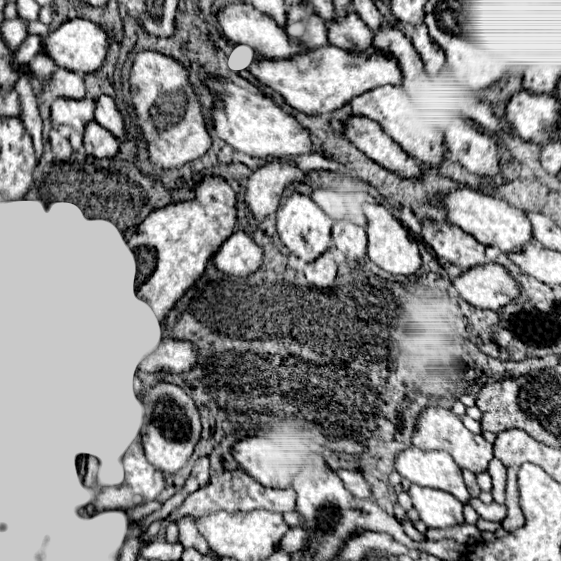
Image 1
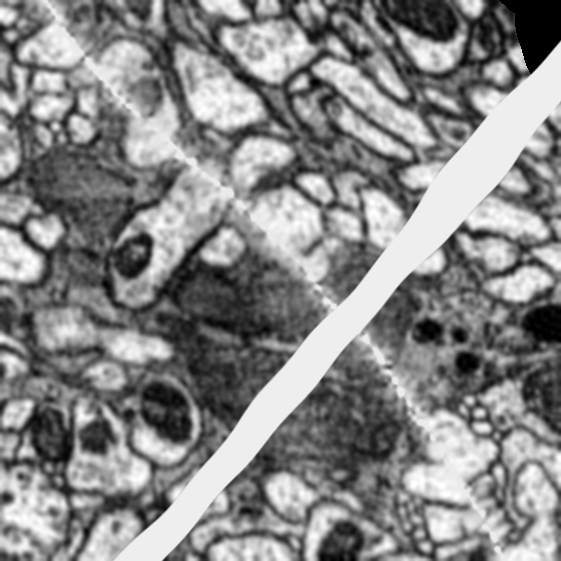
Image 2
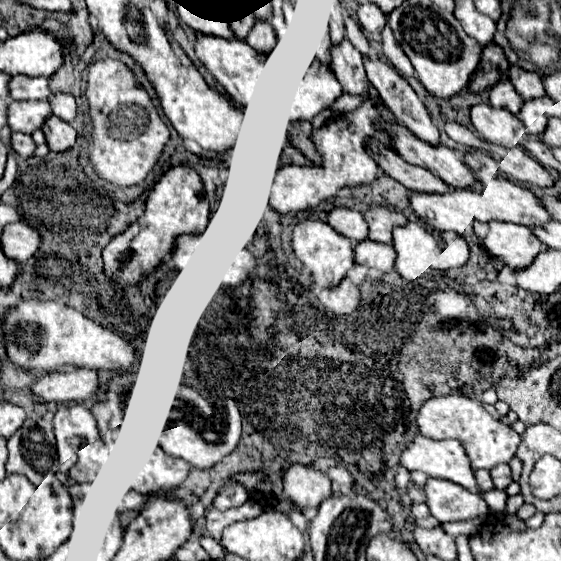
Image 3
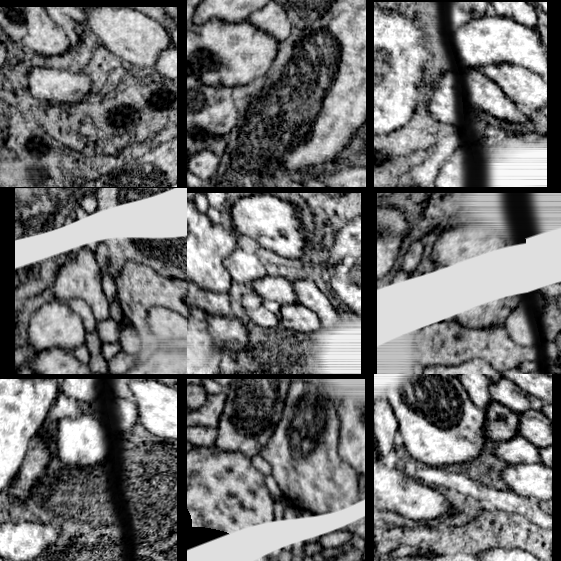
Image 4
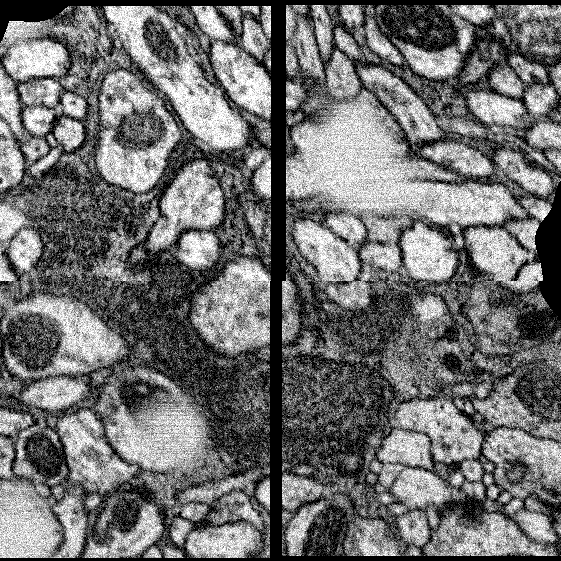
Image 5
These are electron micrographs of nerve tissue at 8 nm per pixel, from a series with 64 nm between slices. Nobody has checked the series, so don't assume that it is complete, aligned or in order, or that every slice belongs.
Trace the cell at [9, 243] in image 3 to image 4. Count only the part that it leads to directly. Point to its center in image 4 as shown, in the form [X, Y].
[272, 18]

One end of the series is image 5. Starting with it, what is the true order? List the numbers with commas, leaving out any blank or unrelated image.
5, 3, 2, 1, 4

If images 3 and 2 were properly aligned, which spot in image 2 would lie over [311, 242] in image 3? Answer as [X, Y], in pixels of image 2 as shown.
[282, 212]

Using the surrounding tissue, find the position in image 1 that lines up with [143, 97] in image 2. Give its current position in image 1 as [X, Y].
[164, 111]

